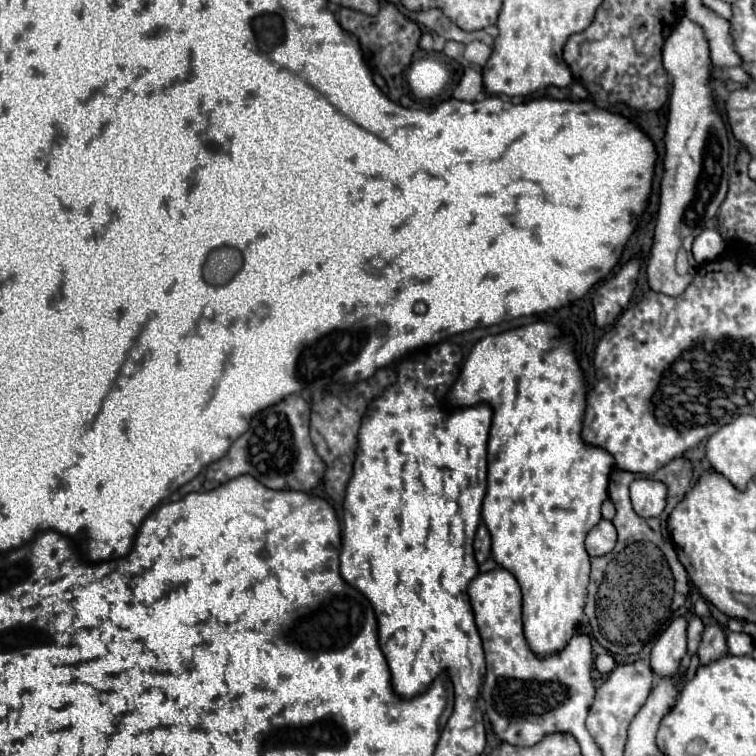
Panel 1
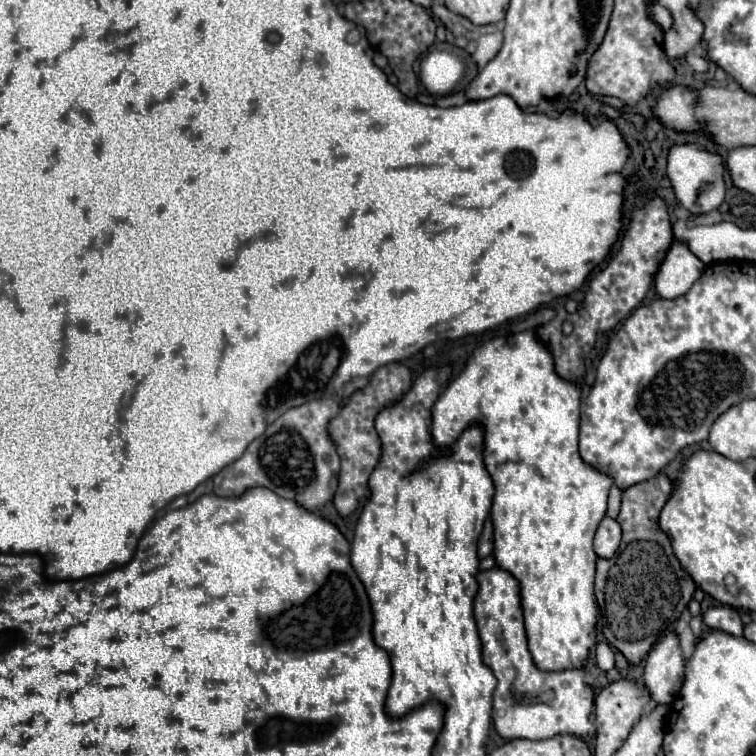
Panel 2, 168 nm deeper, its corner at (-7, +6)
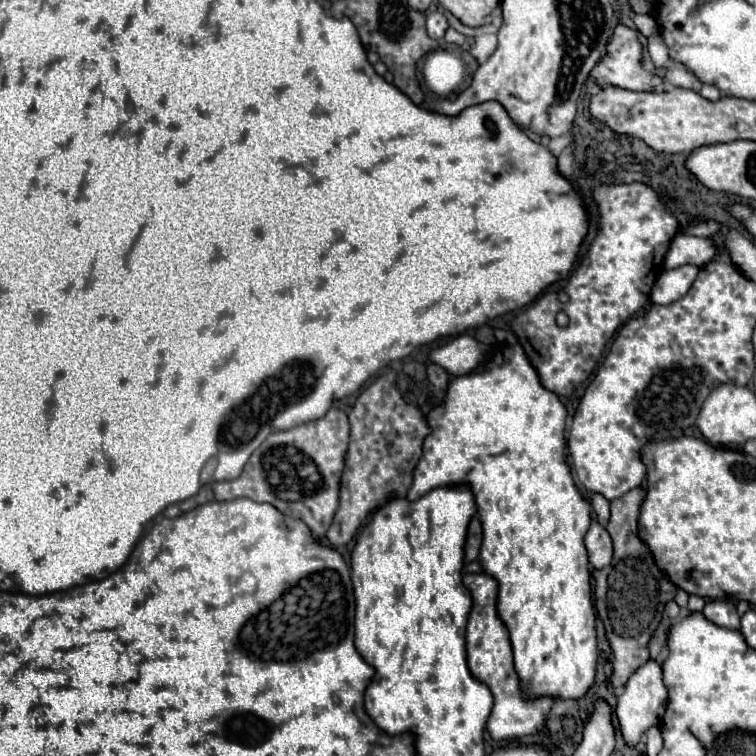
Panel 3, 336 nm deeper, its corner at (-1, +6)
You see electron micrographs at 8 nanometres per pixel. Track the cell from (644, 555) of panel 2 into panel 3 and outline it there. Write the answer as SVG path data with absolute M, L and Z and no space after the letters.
M635 487L619 499L611 501L611 519L607 531L615 545L615 555L609 567L591 571L595 579L595 609L605 627L605 637L613 651L613 677L615 695L619 695L629 681L629 677L649 659L649 639L657 631L665 605L675 597L677 587L667 573L657 567L651 549L637 535L637 519L641 503L645 499L645 489Z

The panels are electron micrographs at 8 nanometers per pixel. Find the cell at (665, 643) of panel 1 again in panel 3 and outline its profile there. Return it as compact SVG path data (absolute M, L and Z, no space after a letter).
M649 659L643 667L639 667L639 671L635 671L635 675L631 675L631 679L625 685L623 695L617 699L617 719L621 723L621 733L625 737L625 741L629 745L639 743L643 731L647 731L651 725L657 725L663 717L667 705L667 687L663 683L663 667L661 663Z

